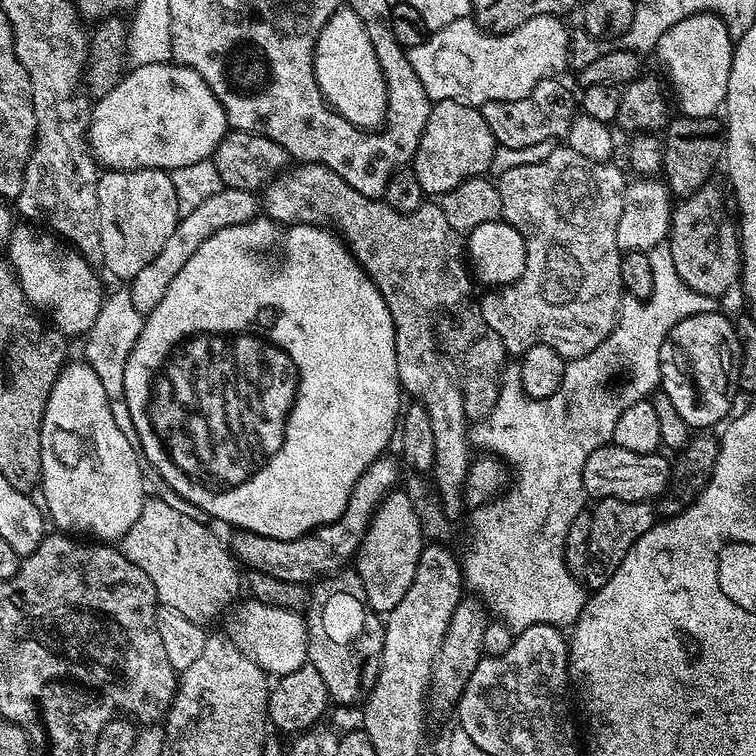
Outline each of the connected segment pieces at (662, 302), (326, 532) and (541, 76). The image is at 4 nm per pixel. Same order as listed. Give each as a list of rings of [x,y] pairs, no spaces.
[[[667,243],[659,244],[658,247],[653,248],[648,253],[648,257],[650,258],[650,270],[654,270],[654,290],[648,295],[647,301],[621,303],[620,316],[616,320],[612,333],[594,350],[590,350],[584,356],[569,359],[564,365],[566,384],[596,382],[596,386],[600,386],[600,388],[596,388],[596,392],[600,392],[600,396],[602,396],[604,386],[610,386],[610,390],[612,390],[612,380],[624,379],[624,392],[620,392],[620,396],[618,396],[619,416],[626,406],[632,406],[634,402],[651,397],[652,393],[657,391],[660,383],[660,347],[664,339],[667,338],[668,331],[674,326],[678,326],[678,322],[699,312],[709,311],[710,308],[709,297],[690,290],[684,285],[682,278],[678,278]]]
[[[388,454],[380,456],[374,462],[370,462],[366,470],[362,470],[358,482],[354,482],[350,490],[346,510],[334,522],[321,524],[319,528],[293,540],[270,538],[243,530],[233,531],[232,544],[230,543],[233,557],[245,569],[262,574],[274,574],[274,578],[282,578],[282,582],[307,585],[309,582],[339,573],[343,569],[340,567],[357,555],[376,508],[383,502],[385,496],[397,487],[396,479],[400,476],[401,465],[399,463],[396,465],[390,456]]]
[[[535,16],[509,32],[489,34],[482,32],[471,18],[454,21],[444,29],[425,35],[418,46],[407,49],[408,61],[410,66],[414,66],[414,74],[418,74],[422,88],[433,102],[453,100],[479,106],[486,102],[526,98],[526,94],[530,94],[530,90],[534,90],[538,82],[559,77],[559,72],[564,67],[569,67],[570,28],[564,25],[564,22],[559,16]]]

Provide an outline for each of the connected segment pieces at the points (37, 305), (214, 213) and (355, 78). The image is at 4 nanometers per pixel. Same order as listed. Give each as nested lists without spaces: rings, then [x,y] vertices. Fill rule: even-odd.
[[[20,222],[13,227],[8,235],[6,259],[16,271],[28,303],[41,313],[49,312],[51,323],[65,337],[83,337],[98,318],[106,289],[100,285],[99,274],[85,256],[51,231],[39,232],[36,228],[39,227],[28,222]]]
[[[221,187],[220,192],[213,194],[211,198],[206,198],[202,206],[190,210],[190,214],[181,216],[166,246],[158,250],[158,258],[154,258],[154,262],[149,262],[147,266],[142,266],[142,270],[138,270],[138,274],[133,276],[127,285],[126,289],[130,298],[133,299],[135,309],[143,314],[153,312],[158,302],[166,298],[166,290],[170,290],[170,282],[178,274],[178,270],[182,270],[182,266],[190,262],[190,254],[194,254],[194,250],[198,250],[198,246],[206,242],[206,238],[210,238],[216,232],[221,232],[226,226],[248,224],[257,219],[256,200],[258,204],[256,192]]]
[[[341,6],[319,32],[313,56],[316,85],[340,116],[356,128],[379,129],[387,119],[388,88],[382,74],[381,64],[374,54],[373,43],[366,34],[365,24],[354,14],[352,8]]]

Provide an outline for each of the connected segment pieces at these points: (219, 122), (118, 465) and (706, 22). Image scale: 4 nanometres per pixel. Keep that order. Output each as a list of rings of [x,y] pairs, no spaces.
[[[175,62],[142,64],[131,70],[125,71],[124,77],[118,86],[114,86],[114,90],[110,90],[110,94],[95,101],[92,121],[88,124],[88,147],[97,165],[113,172],[139,168],[171,170],[209,159],[222,142],[224,133],[229,131],[229,126],[218,98],[214,98],[203,78],[185,64]]]
[[[77,358],[76,361],[65,363],[64,369],[58,374],[58,378],[54,382],[54,386],[50,390],[50,398],[44,407],[44,417],[42,418],[42,426],[40,427],[40,449],[42,450],[42,470],[40,471],[39,491],[44,491],[43,507],[46,509],[46,516],[49,521],[52,520],[57,524],[57,529],[72,530],[68,528],[77,528],[80,532],[89,532],[89,537],[95,538],[100,542],[116,542],[119,541],[130,530],[130,526],[134,526],[134,522],[138,522],[138,514],[142,514],[142,506],[146,499],[144,493],[144,472],[142,467],[141,453],[138,451],[137,445],[120,429],[120,424],[116,421],[116,416],[112,413],[113,405],[109,403],[106,392],[99,382],[99,378],[83,359]]]
[[[696,13],[669,25],[654,46],[676,94],[679,111],[690,117],[715,115],[729,88],[734,38],[723,19],[715,13]]]

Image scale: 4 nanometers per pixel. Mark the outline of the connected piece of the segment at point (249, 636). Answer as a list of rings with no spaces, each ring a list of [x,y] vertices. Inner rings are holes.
[[[253,600],[247,603],[238,616],[237,645],[248,652],[261,669],[276,678],[293,673],[307,663],[308,632],[305,617],[301,613],[266,606]]]

